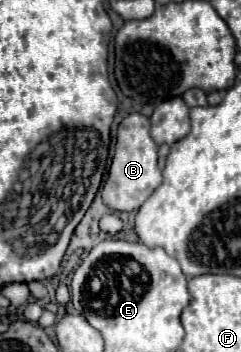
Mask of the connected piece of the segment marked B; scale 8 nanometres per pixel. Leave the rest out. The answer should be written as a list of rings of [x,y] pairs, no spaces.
[[[141,113],[127,115],[117,127],[117,143],[113,163],[103,185],[103,203],[111,211],[135,211],[161,185],[161,171],[157,167],[157,143],[149,135],[149,119]]]

